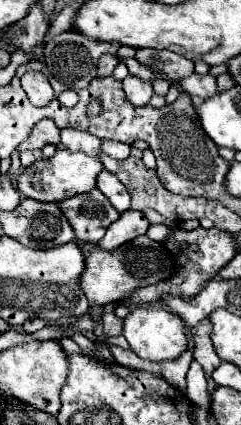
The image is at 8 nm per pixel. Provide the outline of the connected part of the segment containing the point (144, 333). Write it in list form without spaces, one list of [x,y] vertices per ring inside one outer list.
[[[136,306],[130,310],[130,314],[124,318],[124,336],[130,344],[130,348],[146,360],[164,362],[178,358],[188,348],[186,338],[186,326],[180,320],[178,314],[162,308],[162,306]]]

